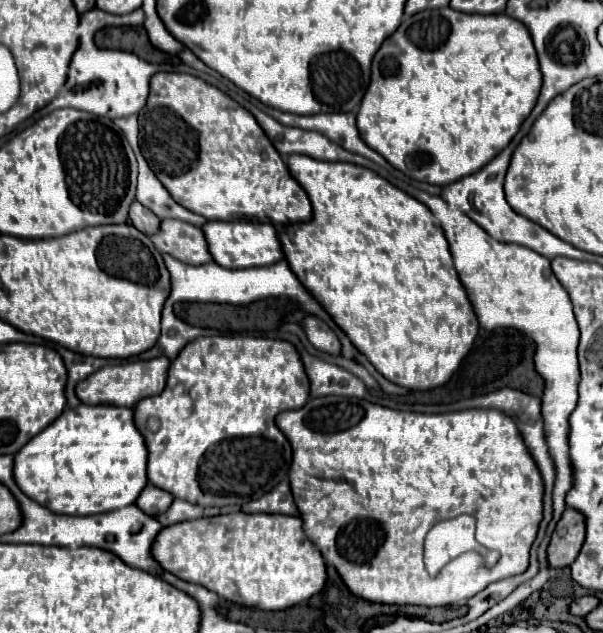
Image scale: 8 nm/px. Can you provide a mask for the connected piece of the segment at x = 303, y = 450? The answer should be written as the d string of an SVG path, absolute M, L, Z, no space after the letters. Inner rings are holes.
M329 395L309 399L301 409L279 413L275 423L293 449L289 485L303 529L355 597L373 603L439 607L469 599L485 589L485 585L527 569L529 549L543 517L543 485L515 423L503 417L501 411L467 409L427 415L395 411L355 397ZM463 513L477 519L475 539L483 547L499 551L499 561L493 567L463 567L461 555L451 571L453 577L443 575L443 571L431 577L423 565L425 535L435 523Z

